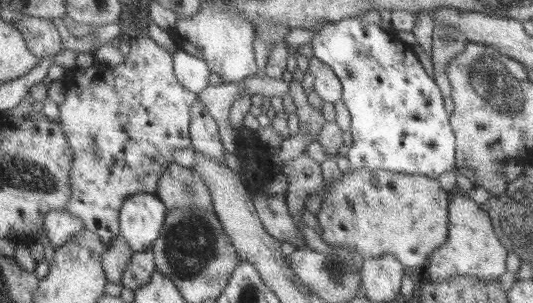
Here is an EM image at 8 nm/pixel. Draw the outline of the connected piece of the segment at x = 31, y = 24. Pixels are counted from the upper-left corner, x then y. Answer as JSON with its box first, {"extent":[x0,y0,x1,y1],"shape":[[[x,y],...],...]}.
{"extent":[16,16,65,58],"shape":[[[20,16],[16,25],[25,37],[30,51],[38,58],[54,57],[65,48],[52,20],[34,16]]]}

